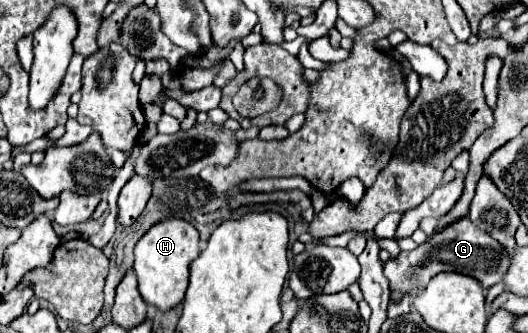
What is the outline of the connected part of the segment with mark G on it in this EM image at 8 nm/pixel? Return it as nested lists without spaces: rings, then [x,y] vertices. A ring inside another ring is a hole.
[[[460,217],[452,221],[450,225],[442,227],[434,235],[430,235],[422,245],[418,245],[412,251],[400,251],[398,257],[388,259],[384,263],[384,275],[390,281],[390,299],[398,303],[404,295],[410,295],[412,289],[424,289],[428,281],[440,273],[440,271],[458,271],[464,275],[472,275],[482,283],[484,289],[488,289],[486,303],[490,305],[496,295],[504,291],[504,273],[508,271],[510,257],[504,253],[504,247],[496,243],[492,237],[486,235],[486,231],[480,231],[468,217]],[[498,283],[498,285],[496,285]],[[494,285],[494,287],[492,287]]]

